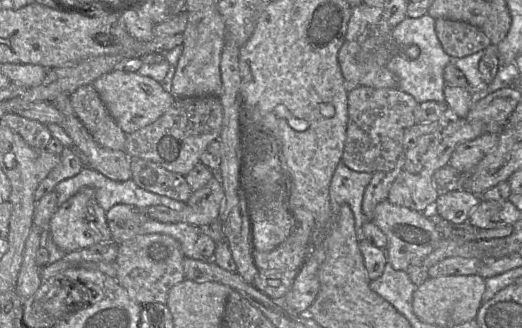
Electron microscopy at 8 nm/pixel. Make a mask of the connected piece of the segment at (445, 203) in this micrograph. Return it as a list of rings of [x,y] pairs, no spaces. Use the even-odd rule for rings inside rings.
[[[453,188],[441,191],[435,204],[435,211],[444,219],[461,224],[468,222],[470,213],[479,204],[481,197],[464,190]]]

